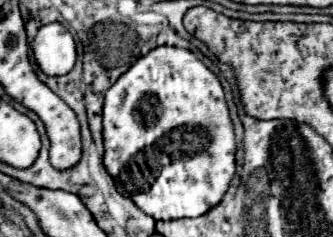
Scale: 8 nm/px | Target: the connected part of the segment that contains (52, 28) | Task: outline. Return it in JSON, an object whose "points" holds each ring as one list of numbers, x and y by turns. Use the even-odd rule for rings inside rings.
{"points":[[48,23,40,27,32,43,32,53,38,67,50,77,66,75,76,63,74,39,60,23]]}

